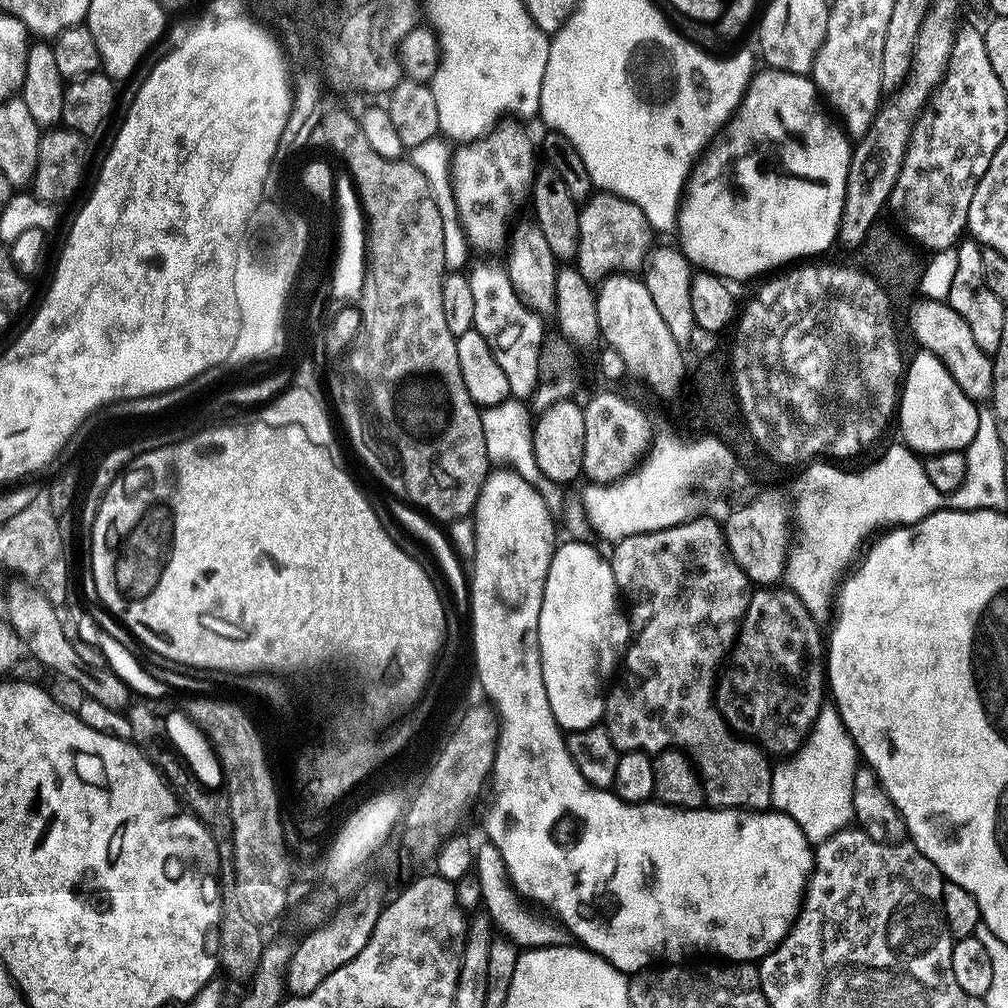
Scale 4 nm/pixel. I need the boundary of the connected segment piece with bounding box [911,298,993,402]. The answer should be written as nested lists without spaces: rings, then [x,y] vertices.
[[[917,299],[912,308],[912,336],[920,343],[925,352],[934,354],[950,370],[954,382],[962,386],[962,394],[977,402],[988,402],[992,399],[992,362],[993,357],[974,342],[974,333],[958,310],[954,310],[942,300]]]

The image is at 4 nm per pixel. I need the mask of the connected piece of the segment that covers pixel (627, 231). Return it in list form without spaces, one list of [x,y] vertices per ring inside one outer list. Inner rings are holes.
[[[593,191],[587,200],[580,204],[578,218],[578,250],[574,266],[582,278],[599,282],[611,274],[632,274],[643,269],[644,257],[653,247],[654,232],[649,227],[646,215],[626,198],[614,193]]]

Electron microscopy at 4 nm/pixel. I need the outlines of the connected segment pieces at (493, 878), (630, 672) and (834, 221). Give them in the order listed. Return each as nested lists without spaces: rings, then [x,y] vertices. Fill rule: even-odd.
[[[481,843],[480,849],[474,852],[474,875],[480,887],[480,904],[483,911],[492,919],[495,931],[500,932],[505,941],[515,944],[517,949],[552,948],[555,944],[569,943],[570,937],[559,923],[542,920],[534,916],[524,907],[521,895],[512,887],[512,881],[508,878],[508,871],[502,862],[502,854],[492,844]]]
[[[701,514],[694,520],[687,520],[685,524],[679,524],[673,528],[663,528],[657,532],[647,532],[646,534],[634,534],[621,540],[615,541],[611,545],[610,563],[612,573],[616,579],[616,587],[623,599],[632,603],[630,616],[633,621],[640,623],[640,629],[635,629],[631,637],[628,650],[624,654],[622,661],[622,673],[624,677],[620,680],[620,685],[616,689],[607,693],[604,702],[603,727],[608,729],[610,738],[614,746],[621,752],[647,752],[655,754],[669,750],[679,750],[687,754],[704,786],[704,799],[714,808],[743,808],[746,812],[767,812],[772,808],[772,770],[773,765],[768,764],[769,757],[755,743],[747,744],[744,740],[739,740],[730,727],[729,721],[716,709],[714,703],[714,685],[718,679],[718,673],[725,663],[726,657],[736,640],[736,631],[740,628],[740,619],[746,614],[748,609],[748,597],[750,595],[750,581],[748,575],[740,569],[738,562],[730,554],[728,543],[724,537],[724,530],[721,521],[715,520],[709,514]]]
[[[765,67],[763,70],[757,71],[753,75],[752,83],[748,85],[748,90],[745,92],[742,102],[737,106],[736,113],[723,129],[722,139],[713,143],[703,153],[688,178],[686,191],[683,194],[679,209],[678,221],[678,233],[680,232],[678,244],[688,263],[697,269],[712,272],[716,276],[723,276],[729,282],[735,282],[735,280],[748,280],[751,276],[761,275],[760,277],[763,277],[765,274],[771,273],[773,270],[783,269],[793,262],[800,262],[805,258],[819,257],[816,255],[819,252],[826,251],[832,243],[835,245],[840,235],[840,219],[842,218],[844,199],[846,198],[846,178],[850,170],[853,147],[853,141],[848,133],[826,111],[825,105],[818,95],[817,86],[811,78],[807,75],[799,76],[789,72],[779,72],[777,68]]]

